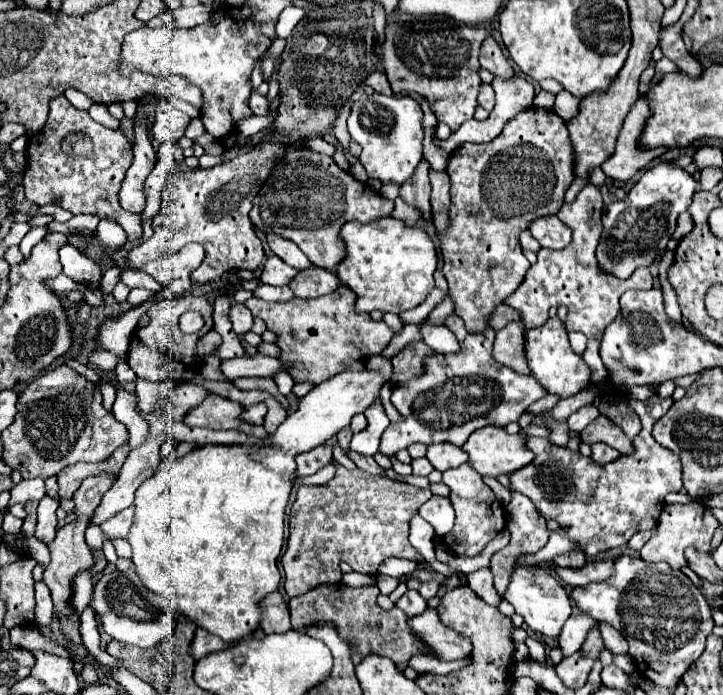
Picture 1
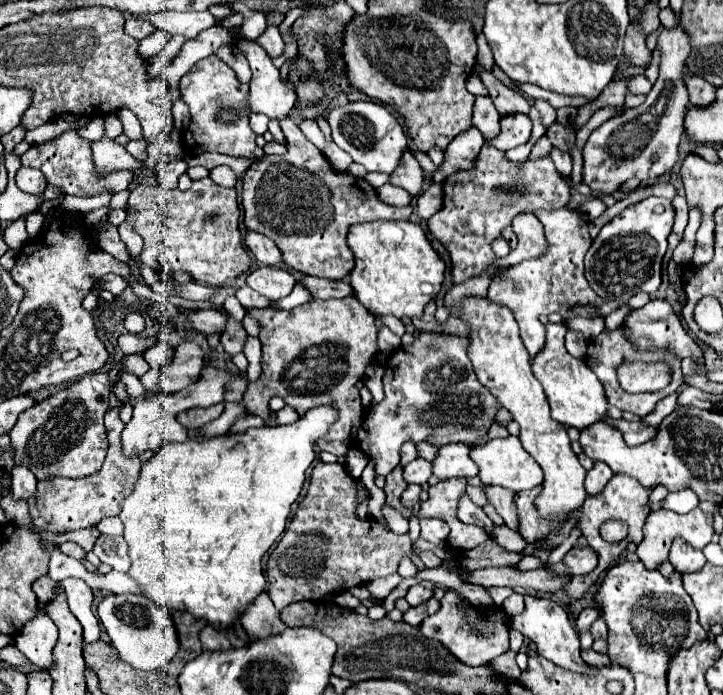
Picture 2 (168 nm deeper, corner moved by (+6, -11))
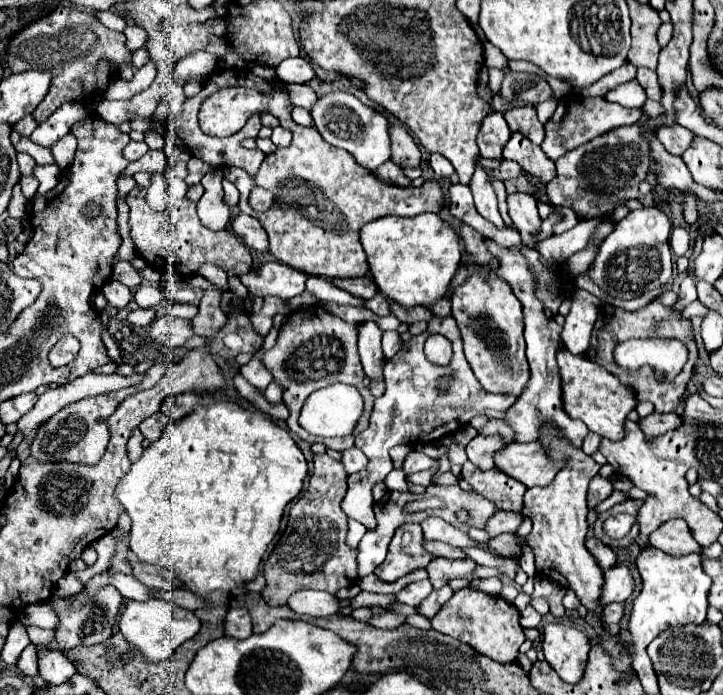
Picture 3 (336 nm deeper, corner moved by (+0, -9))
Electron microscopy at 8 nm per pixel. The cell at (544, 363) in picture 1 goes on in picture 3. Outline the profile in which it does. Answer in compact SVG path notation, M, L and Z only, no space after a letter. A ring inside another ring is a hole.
M563 344L557 350L557 364L561 372L563 410L571 418L583 420L591 432L597 432L599 436L609 440L619 440L623 436L623 422L627 414L637 406L631 390L623 388L621 382L613 374L603 370L597 362L591 362L581 354L571 354Z

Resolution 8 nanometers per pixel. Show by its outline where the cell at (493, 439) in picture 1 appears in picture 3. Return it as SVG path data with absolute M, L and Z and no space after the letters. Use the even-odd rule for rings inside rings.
M511 442L495 452L495 468L517 478L527 488L547 486L555 478L561 464L553 464L547 460L543 448L537 442Z

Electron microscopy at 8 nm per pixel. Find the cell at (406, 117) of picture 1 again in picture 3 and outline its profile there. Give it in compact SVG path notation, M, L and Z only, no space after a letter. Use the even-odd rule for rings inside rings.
M329 92L319 98L313 108L313 122L325 142L337 148L345 148L363 168L375 170L383 162L391 160L391 136L389 120L383 112L363 104L357 96L347 92Z

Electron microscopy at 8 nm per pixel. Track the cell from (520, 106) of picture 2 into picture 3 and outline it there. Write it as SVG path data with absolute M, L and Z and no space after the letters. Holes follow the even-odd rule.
M513 106L505 112L505 120L509 124L509 128L513 132L521 132L525 134L531 142L541 144L545 138L545 128L543 124L537 120L535 108L533 106Z

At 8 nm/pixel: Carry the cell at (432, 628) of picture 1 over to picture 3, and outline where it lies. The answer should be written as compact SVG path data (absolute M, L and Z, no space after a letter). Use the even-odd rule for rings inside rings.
M473 588L453 592L451 600L435 614L431 624L435 630L469 644L473 650L495 662L515 662L519 646L525 642L523 628L519 624L519 610L501 596L489 596Z

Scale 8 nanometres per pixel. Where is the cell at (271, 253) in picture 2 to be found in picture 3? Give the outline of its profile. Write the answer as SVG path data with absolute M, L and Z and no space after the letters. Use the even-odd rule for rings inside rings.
M239 214L237 218L233 218L233 232L249 248L253 248L257 252L269 252L269 236L255 218L251 218L247 214Z

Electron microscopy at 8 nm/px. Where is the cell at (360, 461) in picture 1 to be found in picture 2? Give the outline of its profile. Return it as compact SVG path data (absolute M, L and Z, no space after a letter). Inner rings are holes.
M383 508L383 514L385 514L385 520L387 520L387 524L389 524L389 528L395 532L395 534L407 534L409 532L409 524L407 524L407 520L401 516L401 514L397 514L397 516L393 516L393 508Z

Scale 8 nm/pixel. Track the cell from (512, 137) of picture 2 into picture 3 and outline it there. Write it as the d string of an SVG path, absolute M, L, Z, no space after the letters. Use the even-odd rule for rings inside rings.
M521 132L511 134L507 146L503 148L503 158L519 162L523 170L531 174L537 182L547 184L555 178L555 162L541 150L541 146L533 144Z

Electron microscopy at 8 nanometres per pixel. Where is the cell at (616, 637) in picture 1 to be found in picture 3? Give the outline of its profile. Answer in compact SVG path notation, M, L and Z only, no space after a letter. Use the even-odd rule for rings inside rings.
M609 604L605 610L603 610L603 616L601 616L601 624L605 626L605 624L617 624L619 620L621 620L621 616L623 616L623 604Z

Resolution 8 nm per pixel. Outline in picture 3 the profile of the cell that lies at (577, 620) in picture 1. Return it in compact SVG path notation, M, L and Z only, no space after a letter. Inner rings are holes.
M613 566L605 572L605 584L599 596L599 606L605 608L611 602L623 602L633 592L633 578L627 566Z

